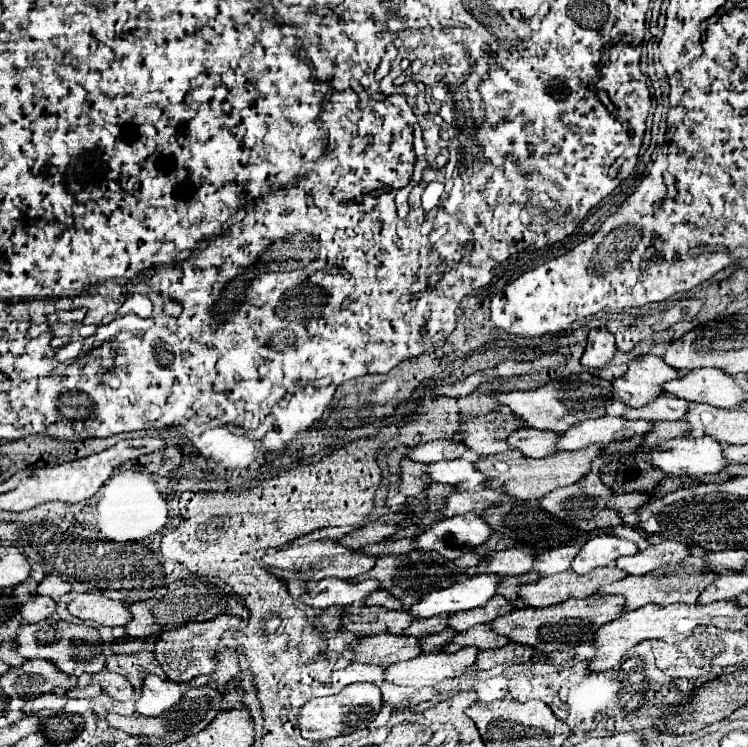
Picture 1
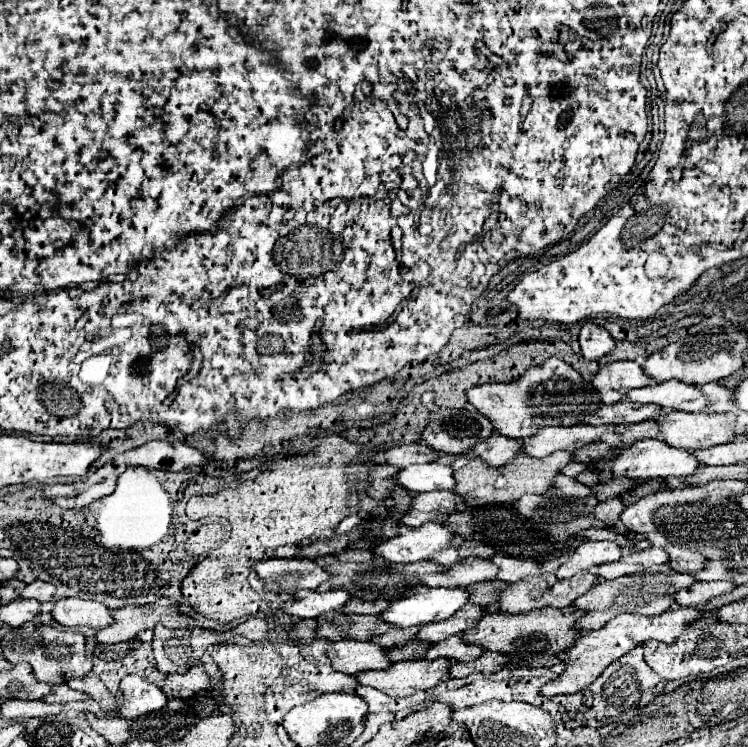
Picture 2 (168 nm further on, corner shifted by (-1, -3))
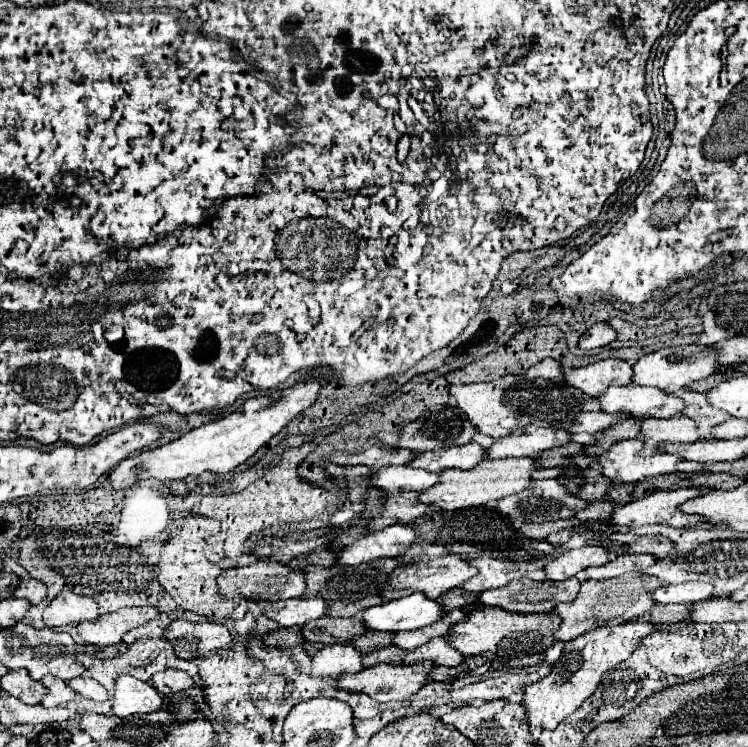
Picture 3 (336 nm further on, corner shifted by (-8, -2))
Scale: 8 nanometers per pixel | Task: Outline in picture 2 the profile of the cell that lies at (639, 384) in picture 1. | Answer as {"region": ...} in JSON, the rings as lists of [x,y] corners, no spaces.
{"region":[[[612,362],[600,368],[592,384],[598,388],[604,404],[616,404],[624,400],[630,390],[648,386],[650,378],[636,362]]]}

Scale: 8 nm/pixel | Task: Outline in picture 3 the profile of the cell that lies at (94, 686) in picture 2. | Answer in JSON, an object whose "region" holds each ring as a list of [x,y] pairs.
{"region":[[[75,677],[71,681],[67,681],[67,687],[73,689],[77,695],[93,699],[93,701],[107,701],[107,691],[103,685],[99,685],[95,679],[87,679],[87,677]]]}

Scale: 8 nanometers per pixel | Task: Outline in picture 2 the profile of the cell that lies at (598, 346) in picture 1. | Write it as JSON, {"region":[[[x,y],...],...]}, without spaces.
{"region":[[[592,322],[582,326],[578,342],[580,342],[580,348],[582,348],[582,356],[586,360],[600,360],[600,358],[608,356],[616,346],[610,332],[602,326],[592,324]]]}

